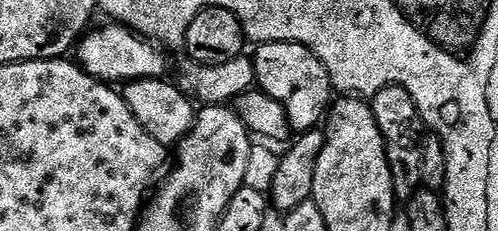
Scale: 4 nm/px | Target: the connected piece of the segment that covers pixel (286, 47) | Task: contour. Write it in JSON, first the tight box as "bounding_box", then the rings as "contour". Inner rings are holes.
{"bounding_box":[253,41,335,131],"contour":[[[271,41],[262,44],[258,49],[261,50],[253,57],[253,73],[257,76],[256,88],[260,89],[262,93],[271,95],[271,99],[283,103],[289,116],[290,130],[308,131],[318,128],[326,120],[331,102],[335,97],[335,90],[329,78],[327,67],[323,67],[321,60],[306,45],[300,45],[297,41]]]}

